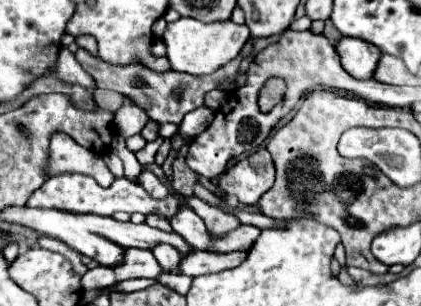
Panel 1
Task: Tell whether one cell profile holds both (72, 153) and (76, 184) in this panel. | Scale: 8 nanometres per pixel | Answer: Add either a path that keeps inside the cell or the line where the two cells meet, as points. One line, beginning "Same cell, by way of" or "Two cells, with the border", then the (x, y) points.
Two cells, with the border (46, 178), (63, 173), (80, 173), (92, 177), (97, 183), (106, 188), (110, 187), (116, 178)

